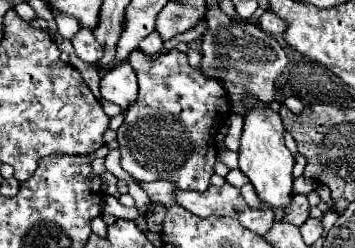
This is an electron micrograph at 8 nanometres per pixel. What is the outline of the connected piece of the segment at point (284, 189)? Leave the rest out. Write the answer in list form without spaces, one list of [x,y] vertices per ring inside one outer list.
[[[253,108],[245,116],[245,128],[241,136],[241,150],[239,150],[239,168],[251,180],[257,196],[271,208],[285,210],[293,198],[293,154],[287,150],[283,142],[283,122],[277,112],[265,108]]]

